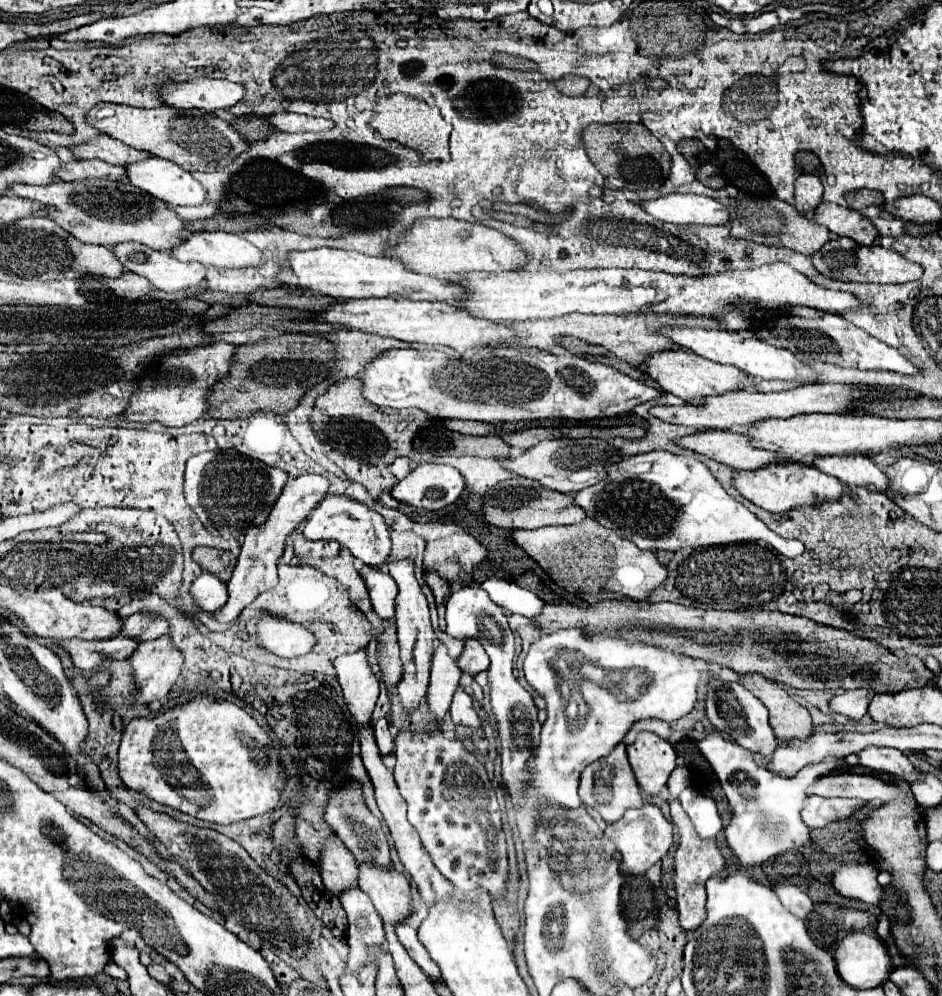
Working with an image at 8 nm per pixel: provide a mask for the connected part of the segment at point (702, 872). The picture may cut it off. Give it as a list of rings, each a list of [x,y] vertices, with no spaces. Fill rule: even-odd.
[[[669,799],[671,803],[671,819],[677,827],[679,833],[679,847],[675,851],[675,871],[673,871],[673,885],[675,885],[675,903],[677,903],[677,911],[679,911],[679,921],[681,927],[685,931],[695,931],[703,919],[707,917],[707,909],[705,909],[705,883],[709,877],[721,873],[727,867],[727,861],[721,853],[721,849],[717,847],[715,839],[701,839],[691,823],[691,819],[687,817],[687,813],[681,809],[677,799]]]

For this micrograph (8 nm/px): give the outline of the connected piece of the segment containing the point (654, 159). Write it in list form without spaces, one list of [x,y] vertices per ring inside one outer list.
[[[643,123],[591,125],[583,133],[583,141],[587,145],[589,159],[597,165],[597,171],[605,181],[653,181],[659,189],[669,177],[671,157]]]

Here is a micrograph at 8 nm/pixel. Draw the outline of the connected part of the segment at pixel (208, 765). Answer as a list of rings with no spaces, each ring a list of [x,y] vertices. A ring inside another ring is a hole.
[[[207,695],[153,719],[133,719],[123,731],[119,747],[119,775],[131,791],[143,793],[163,805],[171,805],[171,801],[185,793],[189,815],[221,825],[267,813],[279,803],[279,795],[285,785],[285,775],[279,767],[279,751],[273,747],[271,737],[239,705]]]

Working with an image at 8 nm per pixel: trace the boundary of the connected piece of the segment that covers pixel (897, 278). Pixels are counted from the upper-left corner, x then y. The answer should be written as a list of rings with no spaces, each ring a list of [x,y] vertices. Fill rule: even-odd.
[[[839,237],[835,241],[827,241],[819,253],[813,255],[813,265],[819,273],[841,279],[841,281],[863,281],[863,283],[907,283],[915,281],[923,275],[923,267],[919,263],[907,261],[903,255],[893,249],[885,249],[881,245],[859,245],[849,237]]]

